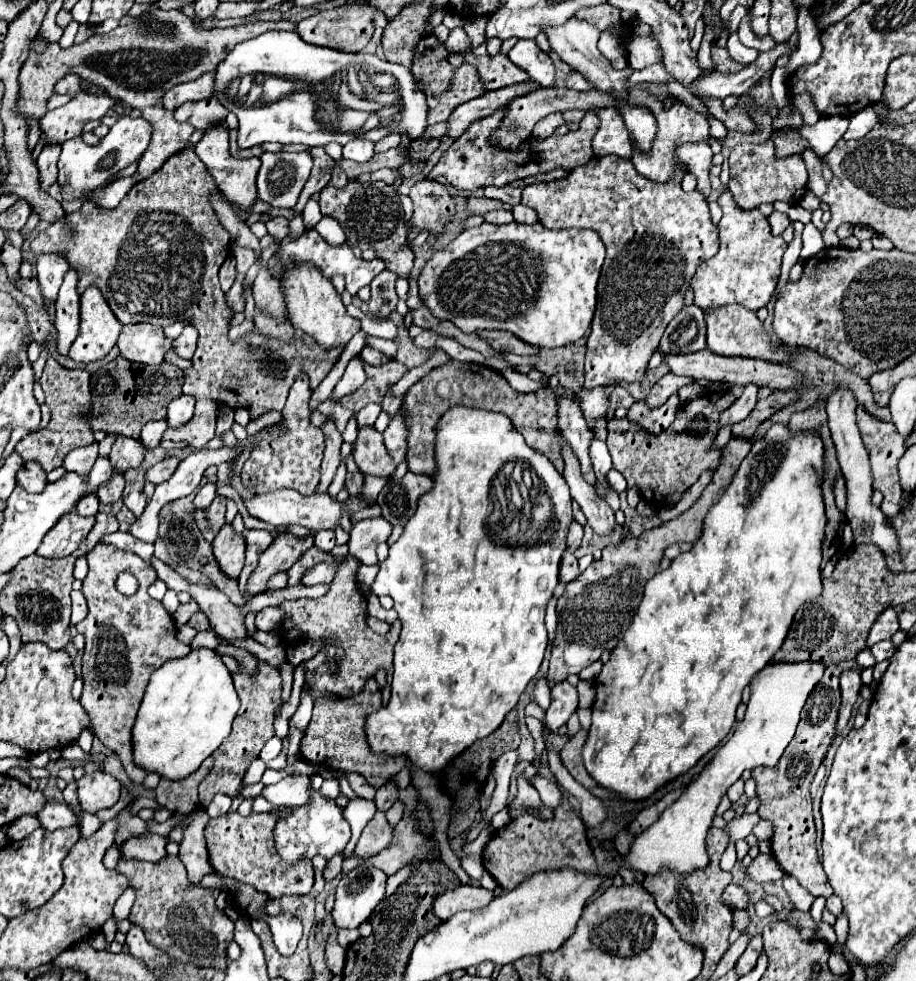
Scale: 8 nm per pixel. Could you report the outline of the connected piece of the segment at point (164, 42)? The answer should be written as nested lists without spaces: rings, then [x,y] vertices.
[[[151,5],[141,19],[145,23],[149,19],[155,19],[157,23],[167,23],[171,25],[171,31],[155,31],[155,29],[139,29],[143,25],[139,23],[129,23],[113,29],[111,33],[105,35],[93,35],[81,45],[73,45],[69,49],[59,49],[57,43],[49,43],[47,51],[43,55],[29,55],[29,59],[23,63],[21,73],[19,73],[19,99],[17,99],[17,109],[25,121],[27,129],[47,113],[47,101],[53,95],[53,85],[55,79],[61,79],[67,73],[81,75],[81,79],[95,83],[101,89],[107,89],[111,97],[121,99],[129,103],[131,107],[137,107],[143,111],[143,119],[151,123],[153,135],[149,141],[147,151],[143,153],[139,161],[139,169],[135,173],[135,179],[143,181],[149,175],[153,175],[171,155],[179,153],[185,149],[191,133],[195,131],[193,125],[189,123],[177,123],[173,117],[173,111],[163,109],[163,93],[169,91],[171,87],[193,81],[201,77],[203,73],[215,71],[219,65],[219,59],[235,47],[239,41],[247,41],[251,37],[257,37],[265,31],[271,29],[289,29],[295,31],[297,23],[291,21],[277,21],[277,23],[263,23],[255,21],[249,25],[237,25],[229,29],[211,29],[203,31],[193,25],[189,17],[185,17],[181,11],[161,11],[159,7]]]

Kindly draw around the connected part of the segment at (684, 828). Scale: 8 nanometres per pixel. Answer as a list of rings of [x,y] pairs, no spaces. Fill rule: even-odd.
[[[803,661],[803,663],[769,663],[751,679],[751,699],[747,703],[745,719],[737,725],[735,733],[727,739],[727,743],[715,753],[709,765],[685,787],[681,797],[669,805],[661,817],[645,831],[641,831],[629,853],[621,855],[621,863],[615,869],[633,869],[641,875],[657,875],[663,869],[675,875],[689,875],[697,869],[703,869],[709,863],[705,837],[713,823],[715,811],[729,791],[729,787],[743,775],[743,771],[751,771],[755,767],[775,767],[785,747],[795,735],[795,727],[799,723],[799,713],[803,703],[807,701],[813,687],[823,677],[823,663]]]

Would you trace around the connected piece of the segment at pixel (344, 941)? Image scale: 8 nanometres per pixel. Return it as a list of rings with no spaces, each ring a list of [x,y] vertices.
[[[338,929],[337,940],[338,943],[347,948],[351,943],[354,943],[357,939],[360,938],[360,933],[357,929]]]

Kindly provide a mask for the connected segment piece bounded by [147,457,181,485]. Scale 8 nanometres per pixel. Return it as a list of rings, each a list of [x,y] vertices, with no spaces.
[[[167,457],[167,459],[163,459],[161,463],[157,463],[155,467],[151,467],[151,469],[147,471],[147,481],[155,483],[155,485],[167,481],[167,479],[175,473],[175,469],[177,469],[179,463],[181,463],[179,457]]]

